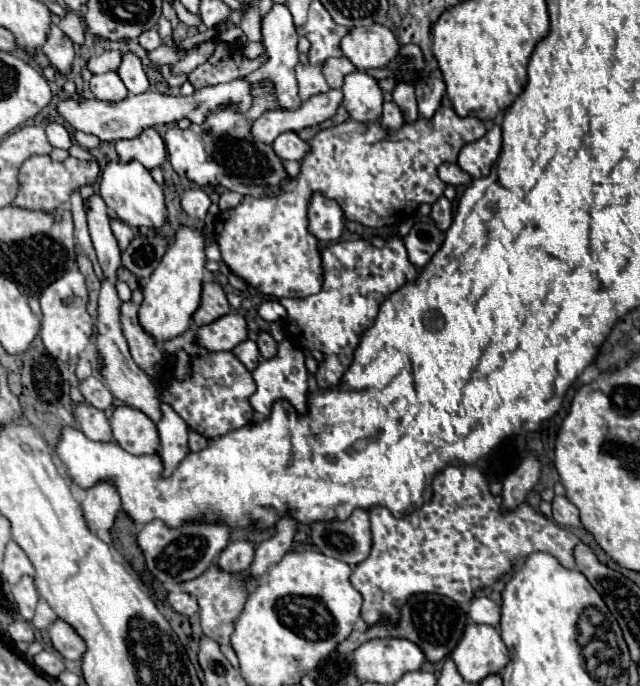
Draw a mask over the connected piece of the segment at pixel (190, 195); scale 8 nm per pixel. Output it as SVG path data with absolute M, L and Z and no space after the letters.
M201 188L185 190L181 196L181 208L187 212L189 218L193 218L197 222L201 222L205 218L209 206L211 206L211 200Z

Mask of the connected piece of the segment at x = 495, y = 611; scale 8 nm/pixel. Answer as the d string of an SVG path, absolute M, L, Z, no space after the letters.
M481 596L481 598L473 598L469 604L467 614L471 616L471 620L475 624L489 624L499 628L499 606L495 602L491 602L489 598Z

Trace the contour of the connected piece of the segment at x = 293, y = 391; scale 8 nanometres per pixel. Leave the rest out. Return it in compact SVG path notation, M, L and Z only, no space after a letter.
M289 340L279 342L277 356L259 362L259 366L251 374L253 374L253 380L255 380L255 386L257 386L255 394L249 398L255 412L269 416L271 404L275 400L289 400L297 408L297 412L307 412L305 400L307 400L307 378L309 378L309 374L307 374L307 368L305 368L303 352L297 346L293 346Z

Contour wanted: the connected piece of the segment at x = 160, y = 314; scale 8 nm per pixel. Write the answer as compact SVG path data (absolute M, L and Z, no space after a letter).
M181 226L175 242L167 248L163 260L153 270L149 280L143 284L143 302L139 306L141 328L157 342L163 344L173 336L181 336L191 324L191 316L199 306L201 282L205 270L205 234L189 226Z

